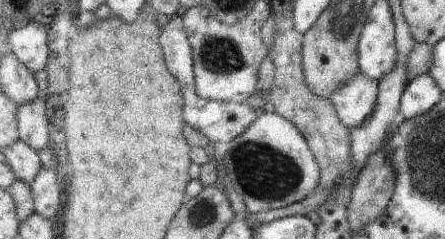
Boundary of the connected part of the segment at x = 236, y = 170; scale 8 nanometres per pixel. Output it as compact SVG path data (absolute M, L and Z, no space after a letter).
M270 109L262 111L240 136L226 144L222 160L232 188L240 194L250 214L299 203L312 195L319 185L319 166L306 139L292 122Z

